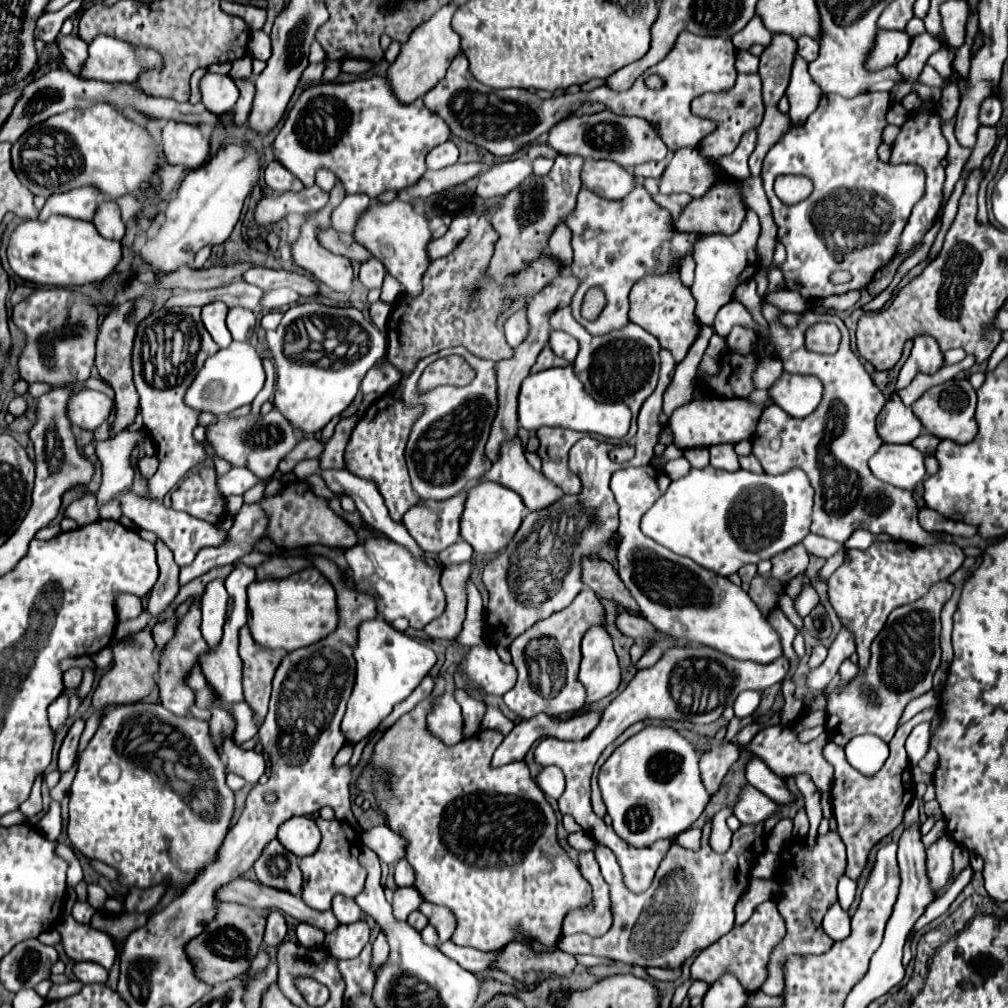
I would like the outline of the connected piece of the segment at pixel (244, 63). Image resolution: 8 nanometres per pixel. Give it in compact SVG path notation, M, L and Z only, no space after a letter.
M249 56L237 59L232 62L229 76L233 79L247 79L252 75L252 59Z

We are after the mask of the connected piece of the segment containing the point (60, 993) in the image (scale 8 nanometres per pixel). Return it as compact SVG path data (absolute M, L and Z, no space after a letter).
M76 979L69 980L65 984L53 984L49 994L47 994L47 1000L61 1000L61 998L67 998L67 996L73 996L78 993L83 987L83 984Z

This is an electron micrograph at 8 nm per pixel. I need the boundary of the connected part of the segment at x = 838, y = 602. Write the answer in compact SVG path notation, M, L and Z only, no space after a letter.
M879 542L871 544L867 550L847 550L843 564L831 574L827 580L829 586L829 602L839 616L843 628L853 634L855 648L859 654L859 668L865 670L869 664L869 646L875 636L883 630L887 616L903 606L919 600L927 594L931 584L939 580L947 580L955 570L961 568L965 556L955 544L929 544L929 546L913 546L913 544L895 544L895 542Z

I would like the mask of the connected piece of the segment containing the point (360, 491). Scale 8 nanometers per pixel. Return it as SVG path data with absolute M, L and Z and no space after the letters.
M323 470L321 478L327 482L329 490L333 490L335 494L345 494L345 496L353 498L357 510L361 512L363 520L369 526L387 534L393 542L407 546L415 558L425 560L425 552L415 544L415 540L411 540L411 536L407 536L405 526L395 524L389 518L383 496L379 492L377 484L373 484L373 480L363 480L355 474L351 474L349 470Z

